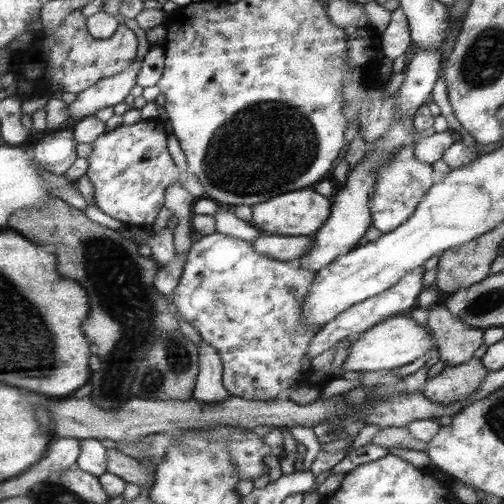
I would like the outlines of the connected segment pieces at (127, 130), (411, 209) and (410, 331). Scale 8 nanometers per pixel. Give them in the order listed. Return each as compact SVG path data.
M159 118L140 119L133 125L122 125L118 130L106 131L102 137L93 144L92 154L89 156L89 170L87 175L95 187L96 205L113 218L120 220L127 226L144 226L154 224L158 213L164 207L166 189L170 185L178 184L180 168L172 162L172 156L166 148L166 132L158 124Z
M415 130L413 136L416 138L414 138L412 146L398 150L398 154L394 154L394 158L390 158L390 162L383 164L376 170L377 185L369 199L373 210L373 226L383 233L392 233L393 230L405 225L413 217L417 207L433 187L434 178L432 178L432 174L434 170L432 165L420 162L414 155L415 145L418 145L423 137L421 133L417 133Z
M395 315L367 329L356 343L349 347L349 355L344 361L344 371L368 372L375 370L394 370L406 366L428 354L435 345L433 332L423 328L412 317Z

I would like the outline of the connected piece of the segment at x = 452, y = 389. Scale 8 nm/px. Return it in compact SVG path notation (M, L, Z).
M472 358L458 366L445 367L443 371L422 386L423 395L440 404L454 404L472 396L480 388L490 370L481 359Z

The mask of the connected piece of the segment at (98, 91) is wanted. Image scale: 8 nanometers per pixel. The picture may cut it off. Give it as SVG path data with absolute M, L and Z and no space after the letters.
M138 60L127 66L120 74L113 76L112 78L106 78L101 80L96 86L90 87L88 90L81 92L78 98L68 105L69 109L69 119L66 121L65 125L71 124L72 120L83 121L86 117L94 116L98 114L101 110L108 108L110 106L118 106L124 102L126 96L130 96L130 90L135 85L137 70L141 67Z

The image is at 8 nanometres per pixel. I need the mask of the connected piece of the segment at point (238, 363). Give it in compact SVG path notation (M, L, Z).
M218 232L191 244L180 283L171 294L172 302L184 322L198 330L201 340L208 342L220 354L224 367L222 382L230 396L266 401L283 398L302 381L306 372L313 370L306 351L321 328L301 323L303 305L316 278L316 274L310 271L297 263L260 254L251 242Z

